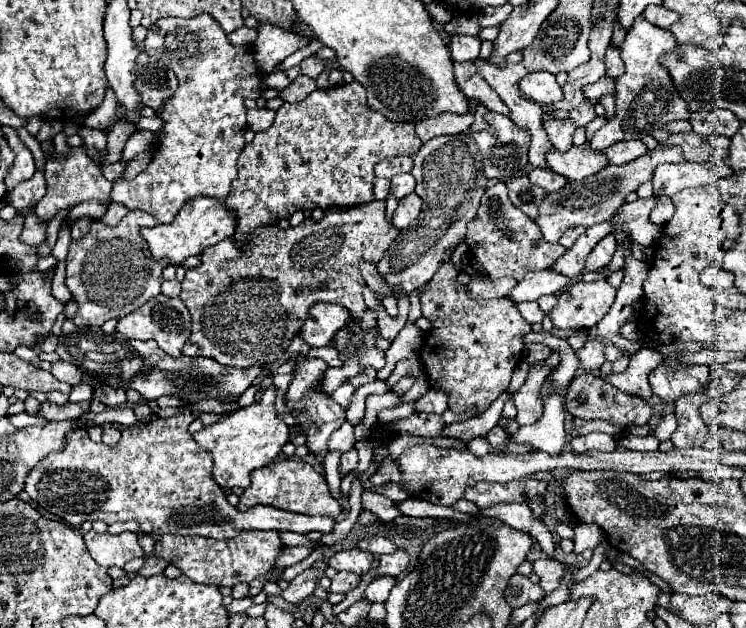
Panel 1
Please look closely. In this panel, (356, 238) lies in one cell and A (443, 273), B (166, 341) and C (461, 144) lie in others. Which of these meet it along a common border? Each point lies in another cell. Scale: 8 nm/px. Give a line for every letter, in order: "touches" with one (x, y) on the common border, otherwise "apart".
A: apart
B: touches (190, 323)
C: touches (381, 256)

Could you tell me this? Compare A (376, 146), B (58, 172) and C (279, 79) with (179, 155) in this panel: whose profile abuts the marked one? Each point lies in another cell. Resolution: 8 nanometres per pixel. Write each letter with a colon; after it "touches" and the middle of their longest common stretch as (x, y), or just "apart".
A: touches (237, 171)
B: touches (110, 192)
C: touches (262, 81)

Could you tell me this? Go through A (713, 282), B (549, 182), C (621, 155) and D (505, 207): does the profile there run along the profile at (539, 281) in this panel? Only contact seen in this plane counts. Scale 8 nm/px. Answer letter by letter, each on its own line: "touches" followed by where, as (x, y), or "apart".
A: apart
B: apart
C: apart
D: touches (534, 270)

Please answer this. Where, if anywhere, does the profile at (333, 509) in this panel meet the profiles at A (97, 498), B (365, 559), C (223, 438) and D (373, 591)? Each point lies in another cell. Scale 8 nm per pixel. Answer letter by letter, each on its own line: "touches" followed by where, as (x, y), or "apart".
A: touches (282, 509)
B: apart
C: touches (258, 468)
D: apart

